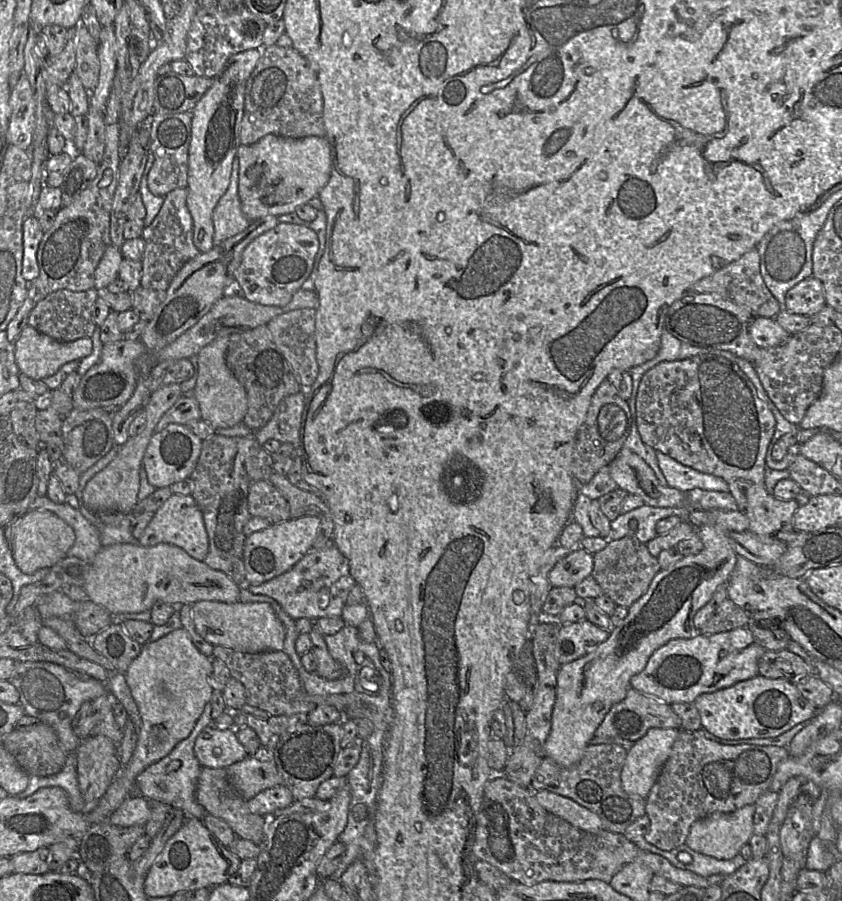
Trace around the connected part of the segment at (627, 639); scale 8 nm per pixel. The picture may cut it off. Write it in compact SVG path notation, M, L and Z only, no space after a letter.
M706 510L712 515L712 524L697 528L703 543L700 553L683 557L666 569L661 569L651 581L648 590L628 607L627 616L611 632L609 637L594 651L568 662L557 673L556 699L551 717L551 729L544 743L546 757L564 767L570 767L580 761L586 748L591 744L595 731L606 714L615 704L622 701L630 687L630 679L640 673L655 650L672 639L694 638L700 629L693 624L696 612L706 605L715 591L726 585L733 573L738 555L728 541L730 532L744 532L749 529L749 520L740 511Z

